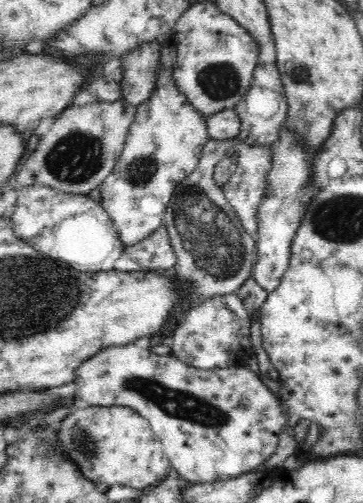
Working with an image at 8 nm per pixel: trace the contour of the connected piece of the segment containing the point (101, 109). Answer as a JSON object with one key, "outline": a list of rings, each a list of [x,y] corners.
{"outline":[[[122,99],[113,102],[91,102],[83,106],[69,105],[56,118],[47,134],[39,139],[38,146],[29,159],[20,166],[17,182],[23,188],[44,186],[75,195],[89,195],[101,186],[113,172],[125,148],[126,137],[136,114],[135,105],[127,105]]]}

